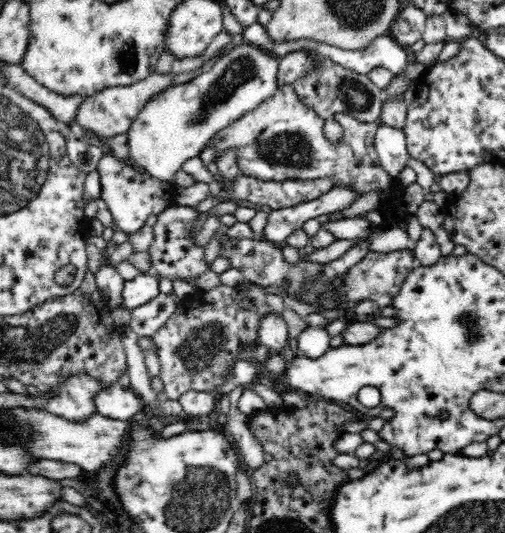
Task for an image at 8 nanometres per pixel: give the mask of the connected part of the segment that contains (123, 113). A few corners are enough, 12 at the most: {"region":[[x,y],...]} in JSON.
{"region":[[173,74],[86,96],[72,124],[109,138],[129,132]]}

